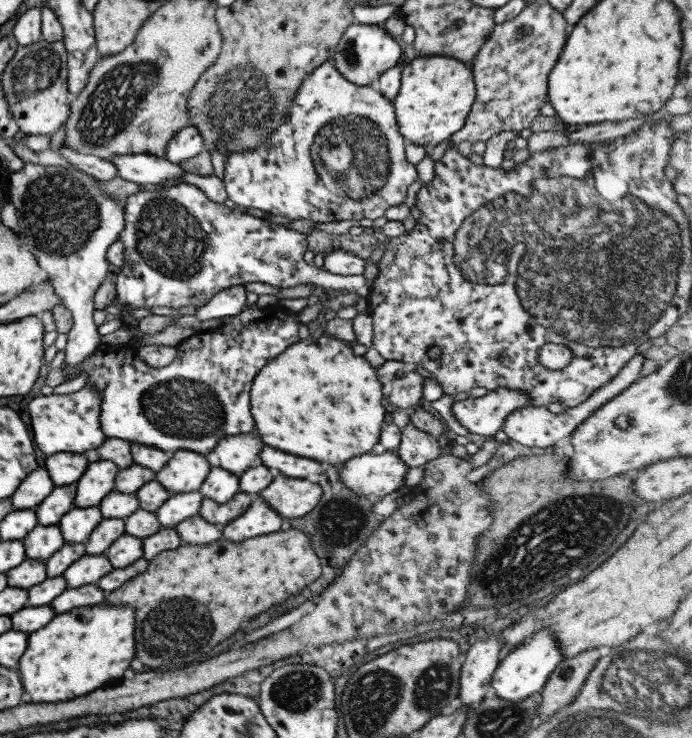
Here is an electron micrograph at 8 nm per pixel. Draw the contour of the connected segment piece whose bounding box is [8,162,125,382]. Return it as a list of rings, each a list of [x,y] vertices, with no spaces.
[[[23,162],[21,169],[9,173],[8,180],[9,199],[15,208],[19,238],[25,250],[37,260],[37,266],[51,283],[61,304],[71,313],[72,324],[67,332],[67,340],[64,344],[65,357],[62,363],[69,376],[65,379],[67,382],[75,376],[75,368],[82,364],[85,358],[89,358],[101,344],[97,326],[93,324],[91,318],[95,309],[92,297],[107,275],[109,264],[105,258],[106,248],[118,239],[120,232],[123,232],[125,197],[119,197],[119,200],[111,199],[93,183],[89,175],[75,167]]]

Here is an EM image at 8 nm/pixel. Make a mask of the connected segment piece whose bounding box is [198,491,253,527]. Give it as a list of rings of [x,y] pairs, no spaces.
[[[237,491],[231,500],[227,500],[224,503],[217,503],[208,498],[202,498],[198,514],[205,522],[222,527],[230,520],[235,520],[237,516],[241,516],[247,510],[252,497],[249,494],[245,494],[245,492]]]

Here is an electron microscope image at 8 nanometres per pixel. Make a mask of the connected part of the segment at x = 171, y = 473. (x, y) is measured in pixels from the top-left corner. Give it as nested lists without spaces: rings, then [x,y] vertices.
[[[190,451],[171,454],[165,466],[155,473],[155,481],[169,492],[195,492],[201,487],[210,466],[206,456]]]

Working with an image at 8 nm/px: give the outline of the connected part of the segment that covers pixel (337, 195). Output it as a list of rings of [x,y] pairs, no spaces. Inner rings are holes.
[[[327,61],[304,77],[283,123],[265,141],[255,149],[227,154],[221,180],[226,198],[245,209],[258,208],[266,214],[291,220],[309,219],[313,223],[375,220],[389,207],[403,203],[407,186],[417,178],[414,164],[405,158],[404,140],[397,128],[392,101],[372,85],[349,83]]]

